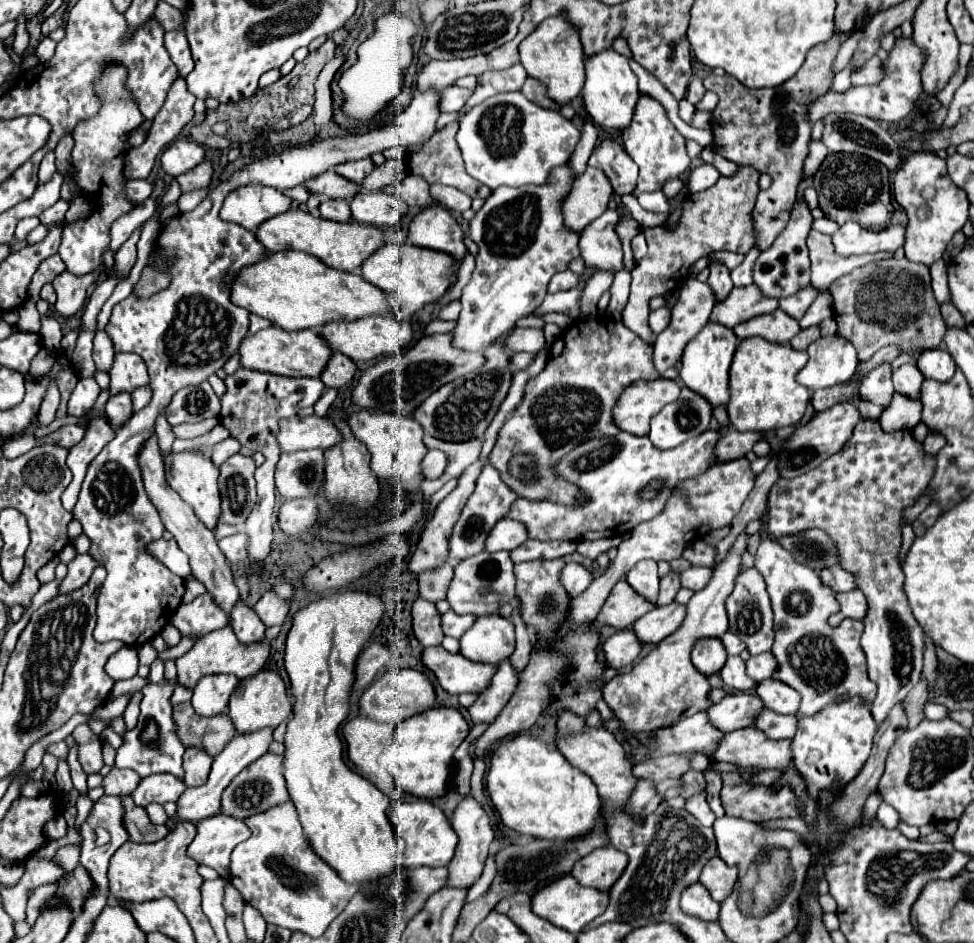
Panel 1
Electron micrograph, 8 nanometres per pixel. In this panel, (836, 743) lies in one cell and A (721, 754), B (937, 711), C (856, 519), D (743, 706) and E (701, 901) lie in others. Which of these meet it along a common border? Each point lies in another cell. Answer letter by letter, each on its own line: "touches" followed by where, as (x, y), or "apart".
A: touches (791, 751)
B: apart
C: touches (872, 714)
D: apart
E: apart

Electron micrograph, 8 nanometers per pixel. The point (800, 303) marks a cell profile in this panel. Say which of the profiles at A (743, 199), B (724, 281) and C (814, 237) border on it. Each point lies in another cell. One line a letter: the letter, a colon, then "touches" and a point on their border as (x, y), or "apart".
A: apart
B: apart
C: touches (814, 288)

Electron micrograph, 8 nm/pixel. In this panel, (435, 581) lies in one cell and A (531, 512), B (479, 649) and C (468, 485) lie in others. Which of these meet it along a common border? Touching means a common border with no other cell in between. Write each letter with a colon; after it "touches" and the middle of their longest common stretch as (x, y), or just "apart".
A: apart
B: apart
C: touches (433, 569)

